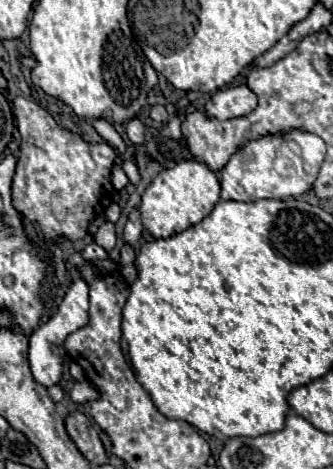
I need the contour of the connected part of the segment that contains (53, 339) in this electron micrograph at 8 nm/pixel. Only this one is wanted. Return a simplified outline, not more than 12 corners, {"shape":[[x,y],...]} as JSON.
{"shape":[[77,279],[57,313],[29,339],[33,379],[63,375],[63,341],[89,319],[89,285]]}

